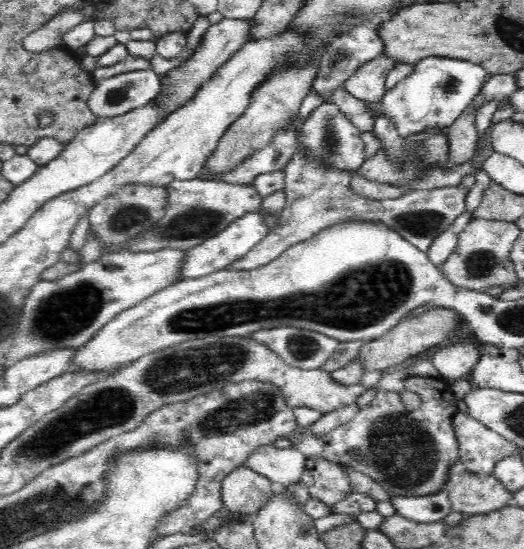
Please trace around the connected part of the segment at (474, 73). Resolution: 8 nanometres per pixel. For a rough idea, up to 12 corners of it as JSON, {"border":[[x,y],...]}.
{"border":[[420,59],[385,91],[400,135],[449,127],[489,73],[470,61]]}

